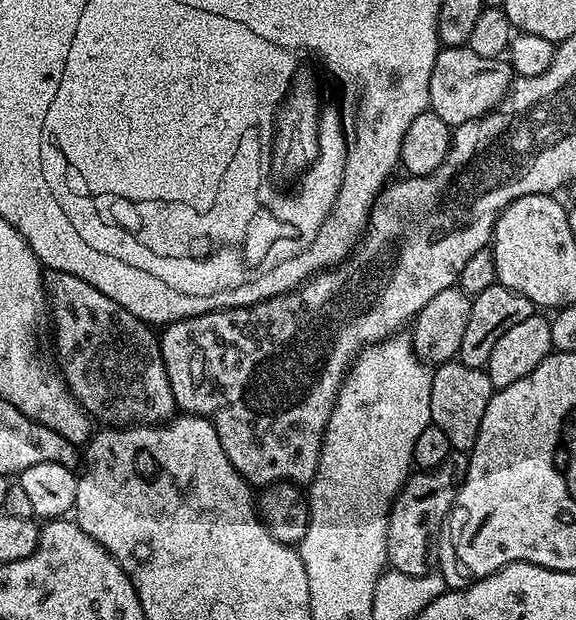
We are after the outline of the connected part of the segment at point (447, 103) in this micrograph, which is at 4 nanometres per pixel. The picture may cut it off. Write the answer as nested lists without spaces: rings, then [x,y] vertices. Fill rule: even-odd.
[[[468,46],[442,47],[435,58],[435,70],[431,70],[430,109],[451,126],[486,116],[509,91],[514,79],[515,73],[504,59],[479,57]]]

